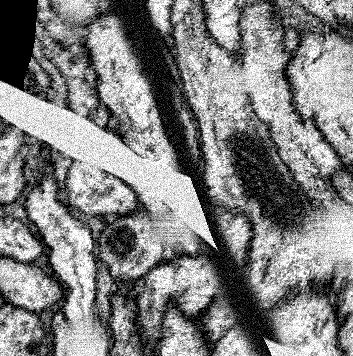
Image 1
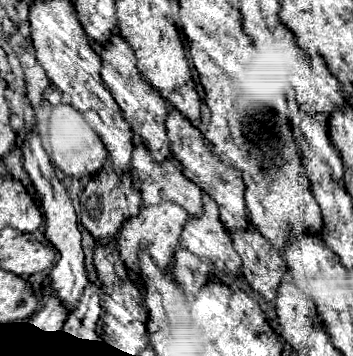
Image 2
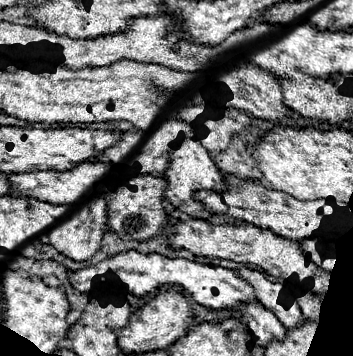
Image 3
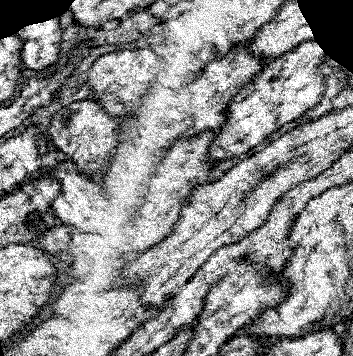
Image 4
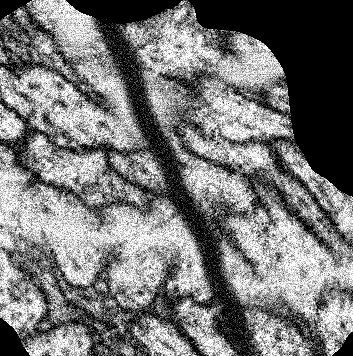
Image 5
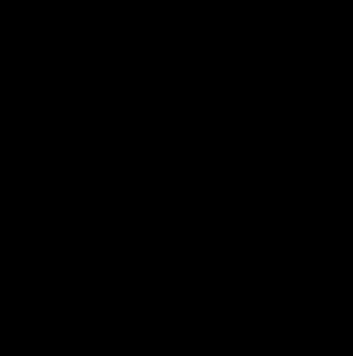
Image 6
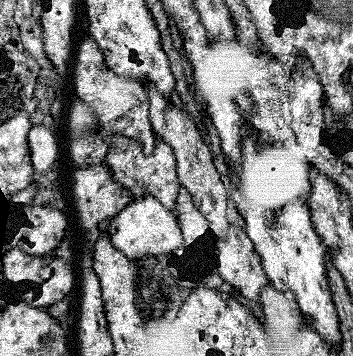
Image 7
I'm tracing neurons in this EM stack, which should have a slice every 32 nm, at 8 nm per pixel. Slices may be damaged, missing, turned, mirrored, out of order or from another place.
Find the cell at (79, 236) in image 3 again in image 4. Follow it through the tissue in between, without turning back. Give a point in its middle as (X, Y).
(119, 77)

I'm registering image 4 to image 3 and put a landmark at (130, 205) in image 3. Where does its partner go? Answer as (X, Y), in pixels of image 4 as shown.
(82, 129)

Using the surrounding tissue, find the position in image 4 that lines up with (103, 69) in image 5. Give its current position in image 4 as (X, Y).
(309, 144)

